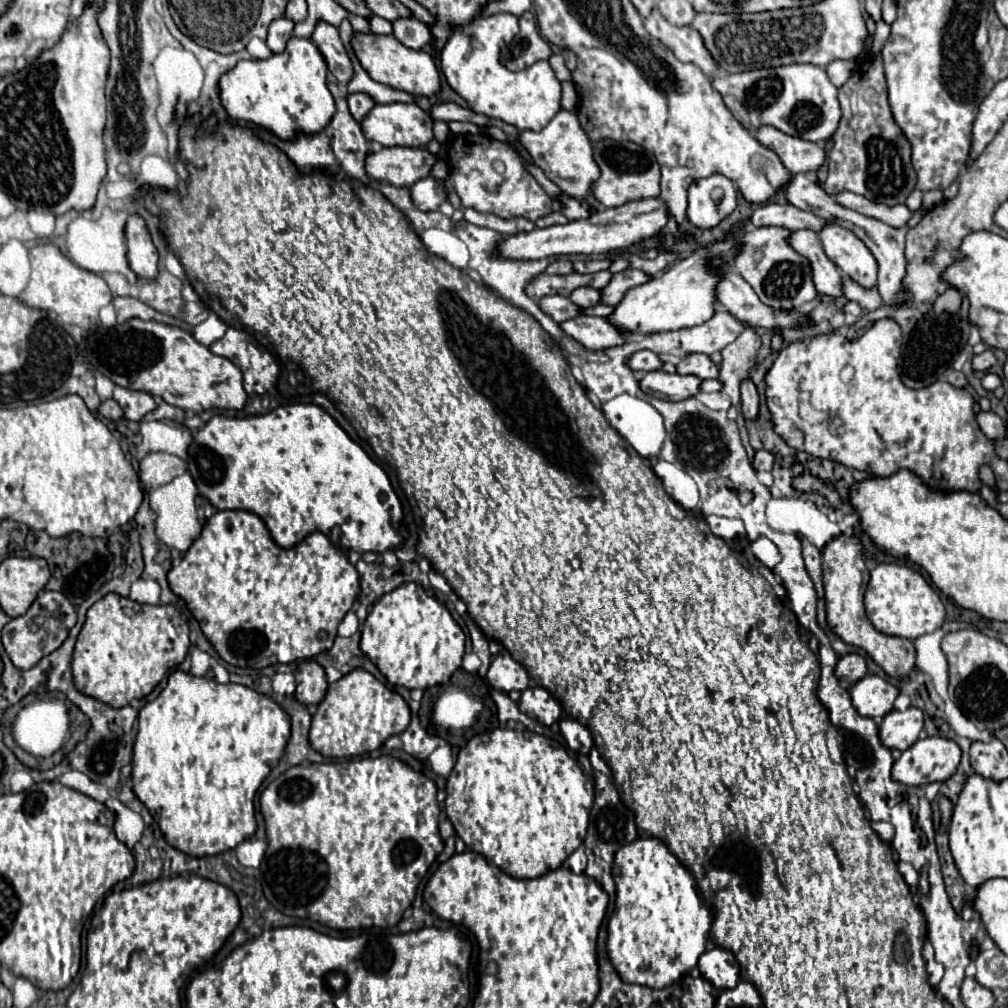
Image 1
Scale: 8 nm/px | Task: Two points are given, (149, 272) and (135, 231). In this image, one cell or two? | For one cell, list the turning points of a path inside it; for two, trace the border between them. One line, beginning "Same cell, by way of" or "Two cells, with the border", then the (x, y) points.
Same cell, by way of (140, 248)

